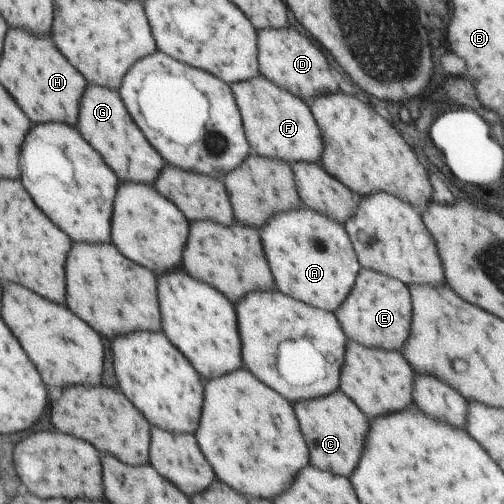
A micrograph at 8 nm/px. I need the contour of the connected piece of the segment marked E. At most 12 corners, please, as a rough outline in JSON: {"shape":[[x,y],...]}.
{"shape":[[360,269],[334,313],[347,339],[402,352],[408,287]]}

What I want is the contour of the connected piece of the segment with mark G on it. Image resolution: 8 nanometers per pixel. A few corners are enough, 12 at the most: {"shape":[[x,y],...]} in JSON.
{"shape":[[90,84],[82,132],[122,180],[166,165],[117,90]]}

